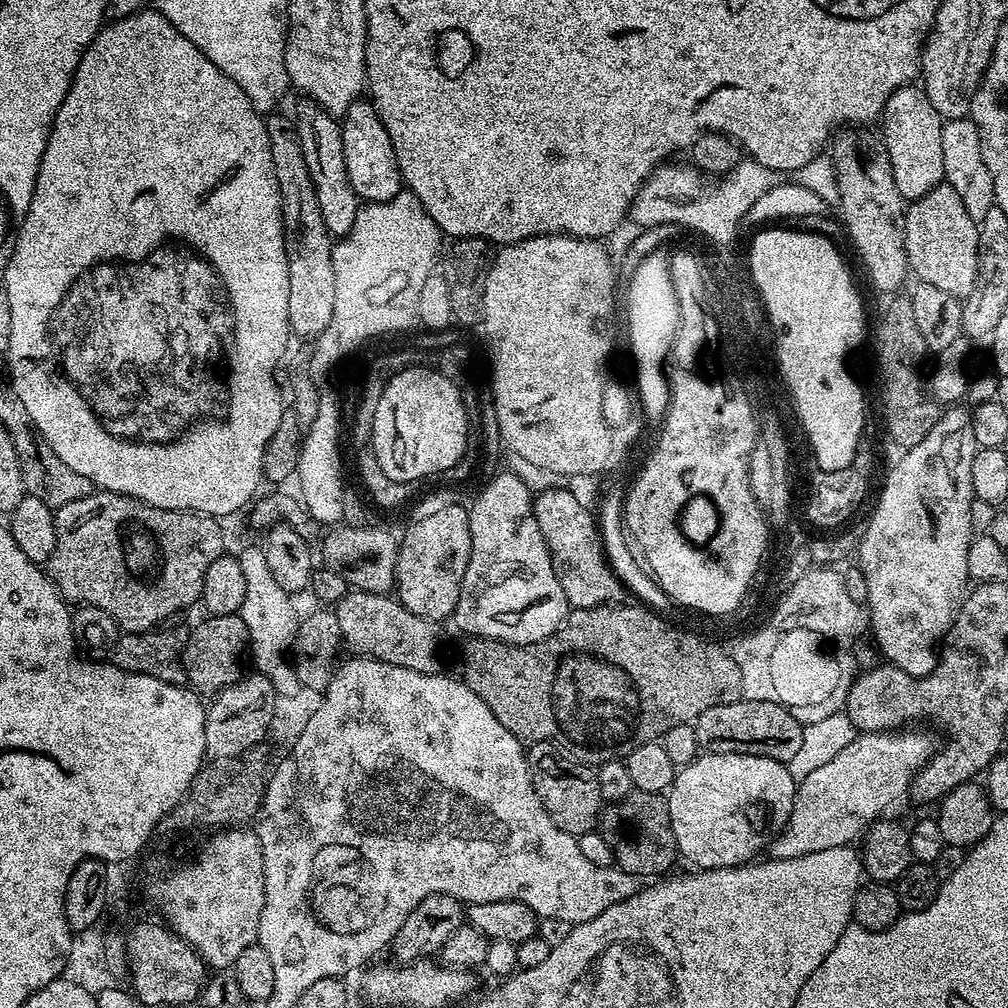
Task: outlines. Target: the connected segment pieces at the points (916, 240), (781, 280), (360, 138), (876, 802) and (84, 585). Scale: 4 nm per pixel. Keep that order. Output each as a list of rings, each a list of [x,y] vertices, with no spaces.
[[[939,184],[930,194],[911,201],[904,214],[904,233],[908,266],[919,283],[939,286],[946,294],[961,298],[974,290],[980,265],[978,221],[966,214],[966,206],[962,206],[962,198],[958,198],[954,186]]]
[[[768,226],[756,232],[758,234],[748,252],[748,268],[760,291],[760,300],[768,311],[767,323],[780,328],[781,361],[796,391],[798,406],[804,412],[805,425],[812,432],[812,445],[820,455],[819,462],[825,464],[828,471],[842,470],[850,466],[859,440],[866,432],[864,392],[844,365],[848,348],[863,338],[866,321],[860,316],[861,304],[856,304],[856,296],[852,296],[854,276],[848,273],[840,257],[841,249],[825,235],[797,230],[792,226],[780,227],[784,226]]]
[[[371,99],[353,101],[342,115],[340,129],[342,150],[346,154],[346,174],[350,174],[354,194],[370,204],[386,202],[398,195],[402,190],[398,158],[394,154],[390,134],[386,134],[386,126],[382,126],[382,118],[378,118],[378,110],[374,110]]]
[[[916,730],[860,732],[830,762],[824,763],[818,770],[811,771],[805,780],[799,781],[792,813],[779,836],[772,841],[771,855],[778,860],[802,858],[802,854],[818,854],[818,850],[834,850],[834,846],[849,846],[859,841],[869,827],[887,813],[884,811],[903,792],[905,795],[911,789],[912,779],[924,769],[933,754],[934,743],[931,738],[912,731]]]
[[[94,490],[86,498],[78,498],[78,502],[66,502],[66,506],[55,509],[56,513],[56,545],[54,554],[48,559],[46,571],[56,585],[57,592],[72,606],[89,604],[95,608],[106,610],[106,614],[113,616],[124,632],[146,632],[155,629],[167,616],[180,612],[188,603],[194,600],[194,580],[192,576],[202,578],[214,562],[214,558],[225,555],[222,530],[219,528],[219,519],[215,516],[206,516],[202,512],[175,512],[169,508],[155,508],[153,504],[147,504],[136,500],[132,496],[123,496],[117,492],[105,492]]]

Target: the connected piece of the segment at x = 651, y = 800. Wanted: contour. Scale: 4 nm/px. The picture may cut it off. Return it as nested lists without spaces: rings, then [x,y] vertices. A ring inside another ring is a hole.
[[[633,789],[627,798],[609,805],[601,813],[598,827],[608,834],[613,859],[626,873],[641,878],[656,878],[665,875],[679,857],[677,839],[674,838],[674,830],[670,824],[668,802],[661,793]]]

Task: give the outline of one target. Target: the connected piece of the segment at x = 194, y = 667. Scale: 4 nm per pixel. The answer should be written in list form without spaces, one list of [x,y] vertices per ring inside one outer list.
[[[240,615],[208,616],[184,640],[182,659],[187,683],[201,697],[215,697],[216,693],[226,690],[242,679],[246,672],[244,660],[246,664],[249,652],[246,622],[242,622]]]

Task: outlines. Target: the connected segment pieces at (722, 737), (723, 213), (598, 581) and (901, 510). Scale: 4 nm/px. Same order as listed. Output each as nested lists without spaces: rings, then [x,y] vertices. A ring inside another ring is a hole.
[[[741,699],[738,702],[710,706],[694,722],[696,737],[705,753],[718,754],[754,754],[762,758],[774,758],[787,762],[801,749],[802,734],[805,725],[774,702],[758,702]]]
[[[751,158],[741,159],[735,168],[725,172],[710,188],[704,181],[707,180],[705,173],[701,172],[699,168],[689,166],[687,163],[685,163],[686,165],[672,163],[676,162],[668,162],[657,168],[632,200],[630,220],[637,224],[637,229],[658,227],[660,224],[678,224],[681,229],[693,228],[694,231],[701,232],[706,239],[713,240],[716,244],[728,244],[735,238],[736,227],[741,227],[744,216],[754,206],[754,202],[757,202],[758,198],[766,194],[774,185],[774,173],[769,168],[763,168]]]
[[[567,487],[547,489],[535,497],[532,509],[538,518],[538,530],[542,530],[542,538],[548,547],[548,553],[552,559],[552,569],[562,582],[562,590],[568,599],[569,609],[593,608],[603,604],[614,604],[625,595],[626,589],[620,583],[615,572],[608,565],[608,558],[604,555],[602,533],[598,527],[598,520],[595,515],[588,513],[588,508],[572,492],[567,492]]]
[[[949,407],[934,430],[930,430],[918,446],[907,449],[901,455],[904,457],[889,470],[858,547],[858,565],[867,585],[870,636],[876,639],[887,663],[898,670],[906,670],[911,676],[925,676],[934,670],[938,645],[950,630],[956,611],[970,588],[966,566],[966,554],[974,539],[970,522],[970,506],[974,499],[970,466],[974,466],[977,447],[971,411],[962,409]]]

